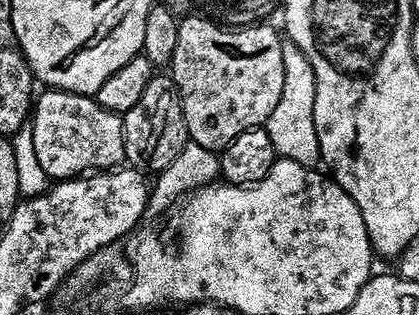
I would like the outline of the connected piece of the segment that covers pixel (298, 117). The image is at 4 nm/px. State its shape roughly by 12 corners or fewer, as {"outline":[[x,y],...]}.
{"outline":[[296,46],[281,49],[283,94],[263,126],[278,157],[321,160],[317,79]]}

